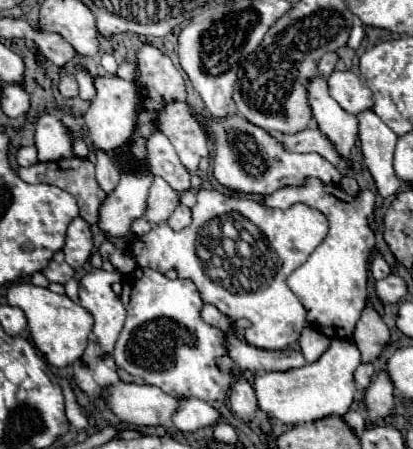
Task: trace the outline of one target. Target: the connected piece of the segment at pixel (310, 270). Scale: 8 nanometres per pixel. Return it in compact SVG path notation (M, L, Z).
M307 179L307 183L303 187L283 187L263 199L265 207L279 207L279 209L287 209L293 203L305 203L305 205L321 211L329 221L329 237L325 237L325 241L311 253L311 257L289 275L287 283L289 283L291 291L299 297L303 307L307 309L307 323L311 327L319 329L321 333L327 333L331 339L347 339L353 335L353 329L361 317L361 311L367 305L367 283L369 283L367 281L369 265L367 264L371 247L375 247L376 242L374 231L369 229L369 217L375 211L375 195L371 191L359 191L357 195L347 195L345 191L341 191L335 185L323 185L319 179Z

